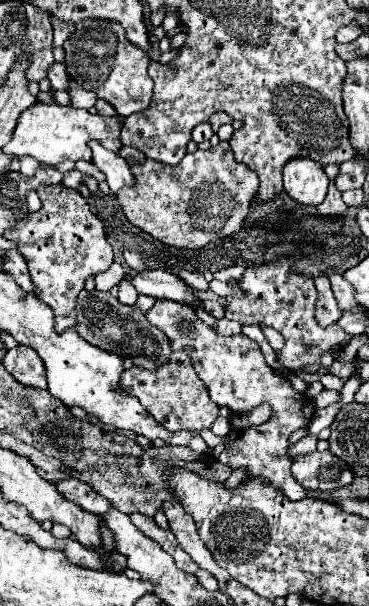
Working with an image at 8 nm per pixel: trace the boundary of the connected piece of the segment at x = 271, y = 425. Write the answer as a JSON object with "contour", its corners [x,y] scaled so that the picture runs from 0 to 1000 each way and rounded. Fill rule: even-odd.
{"contour":[[[428,493],[396,523],[417,540],[439,543],[461,556],[461,569],[472,579],[493,579],[504,573],[526,576],[515,586],[520,602],[537,622],[564,639],[569,658],[585,668],[612,668],[629,682],[672,682],[705,665],[737,668],[743,685],[732,688],[732,695],[699,705],[661,708],[645,718],[645,724],[623,738],[612,738],[612,744],[602,744],[591,761],[618,767],[629,777],[667,774],[678,784],[672,790],[705,790],[737,800],[786,827],[824,823],[824,807],[797,794],[786,781],[791,757],[780,754],[780,721],[791,711],[840,701],[851,685],[851,662],[824,649],[797,645],[764,616],[743,616],[721,602],[715,586],[694,563],[672,559],[667,553],[607,556],[580,550],[564,536],[553,536],[531,523],[531,517],[509,503],[493,503],[482,497]]]}

